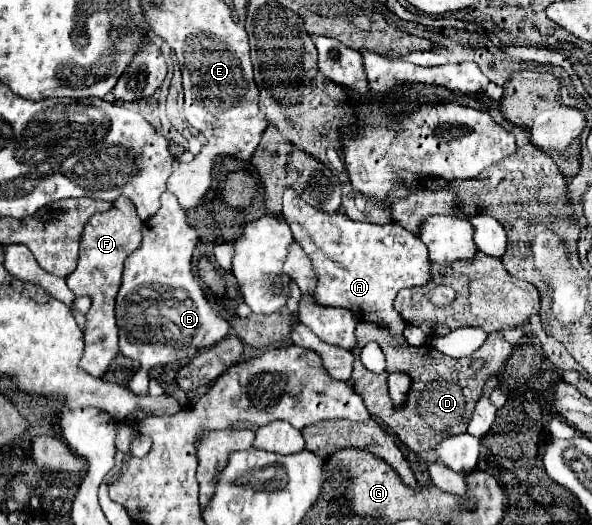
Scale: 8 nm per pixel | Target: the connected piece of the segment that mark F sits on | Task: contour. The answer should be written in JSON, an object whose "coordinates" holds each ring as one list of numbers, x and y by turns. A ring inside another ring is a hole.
{"coordinates":[[125,196,113,200,113,206,101,214,95,214,83,228,79,244,79,264,73,274,67,276,67,286,75,296,89,296,91,308,85,314,85,352,79,360,79,368,87,374,101,378,109,362,117,356,117,324,115,324,115,296,121,286,123,262,129,252,135,252,141,242,143,222,135,214,133,202]]}

